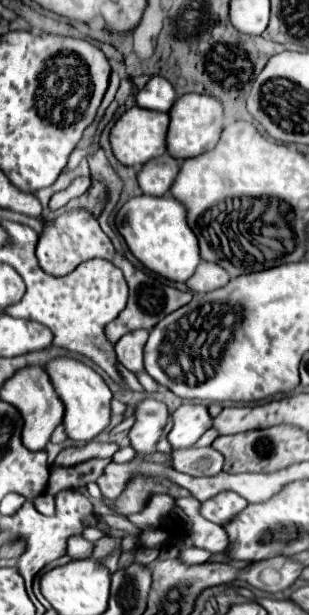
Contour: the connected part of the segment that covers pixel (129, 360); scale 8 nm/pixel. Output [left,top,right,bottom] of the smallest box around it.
[116,330,148,374]

